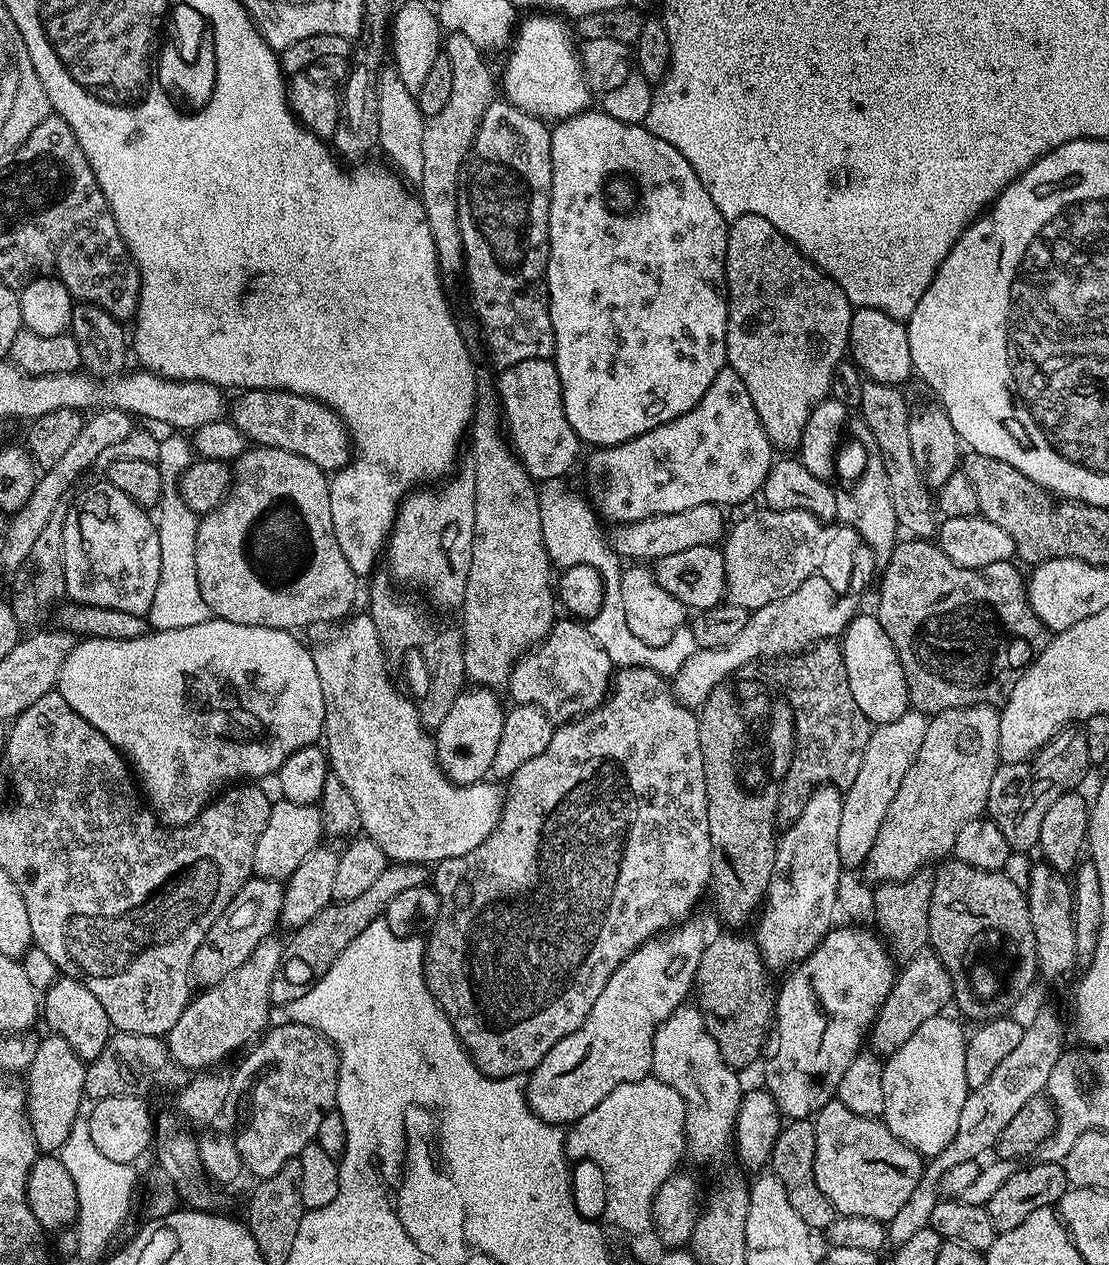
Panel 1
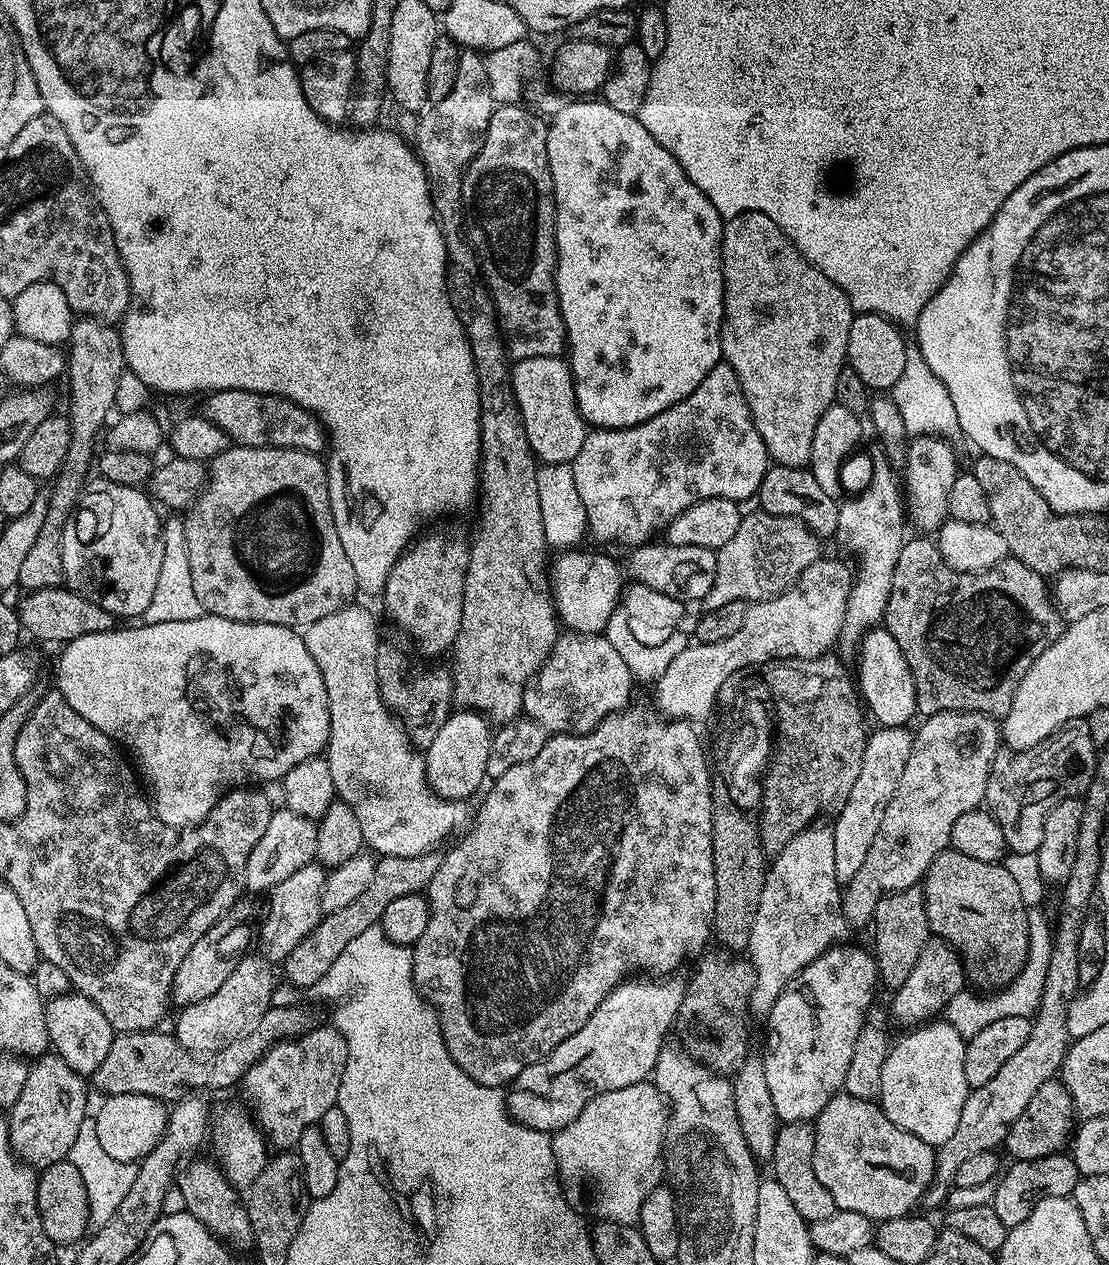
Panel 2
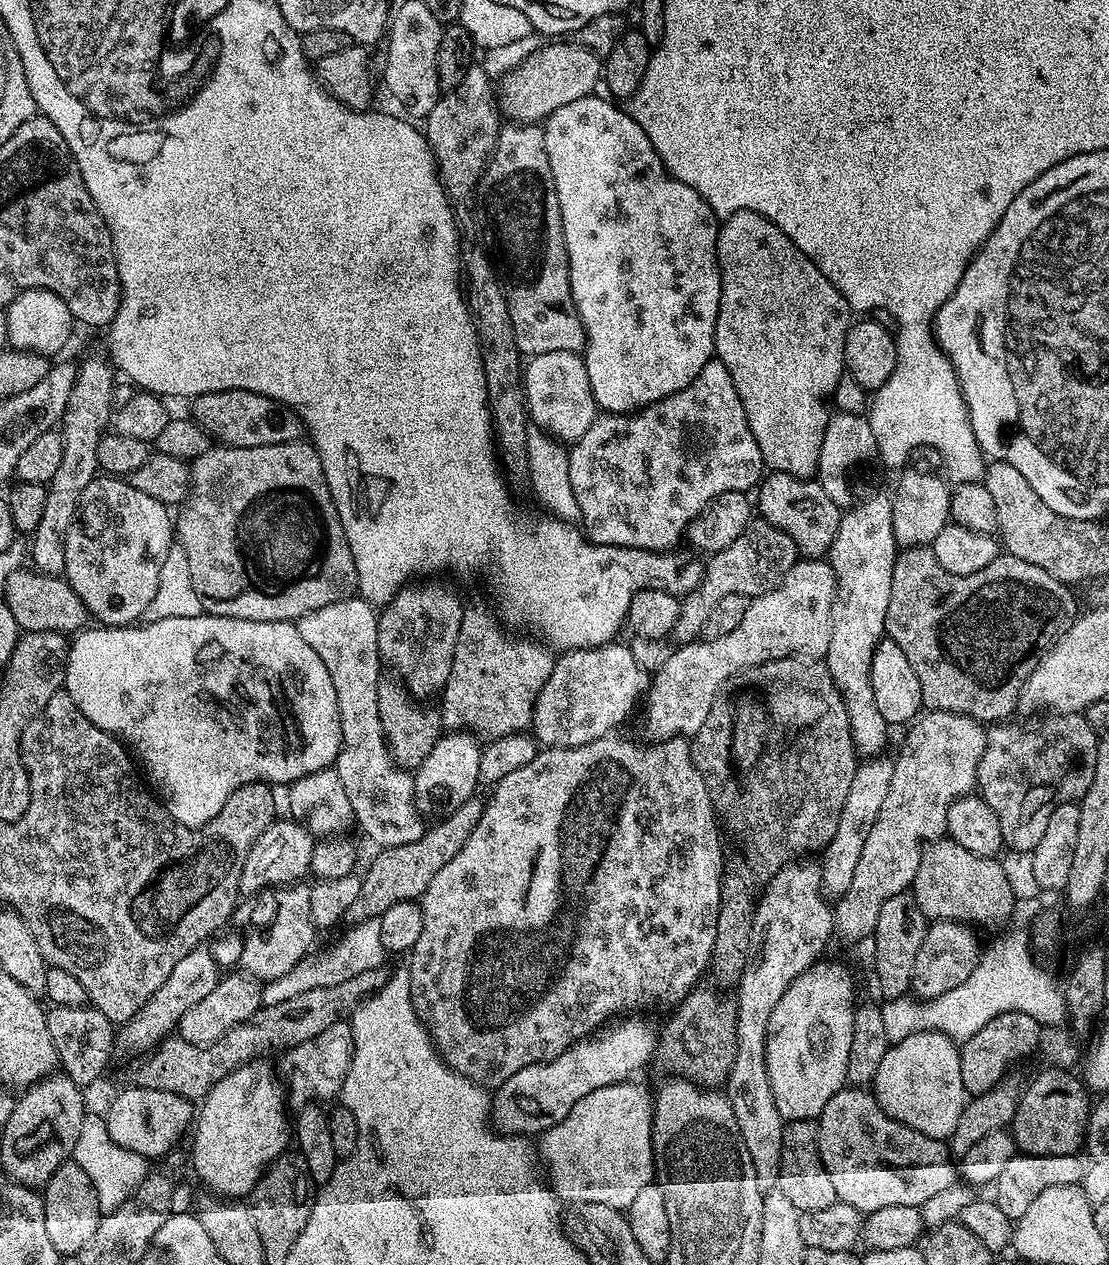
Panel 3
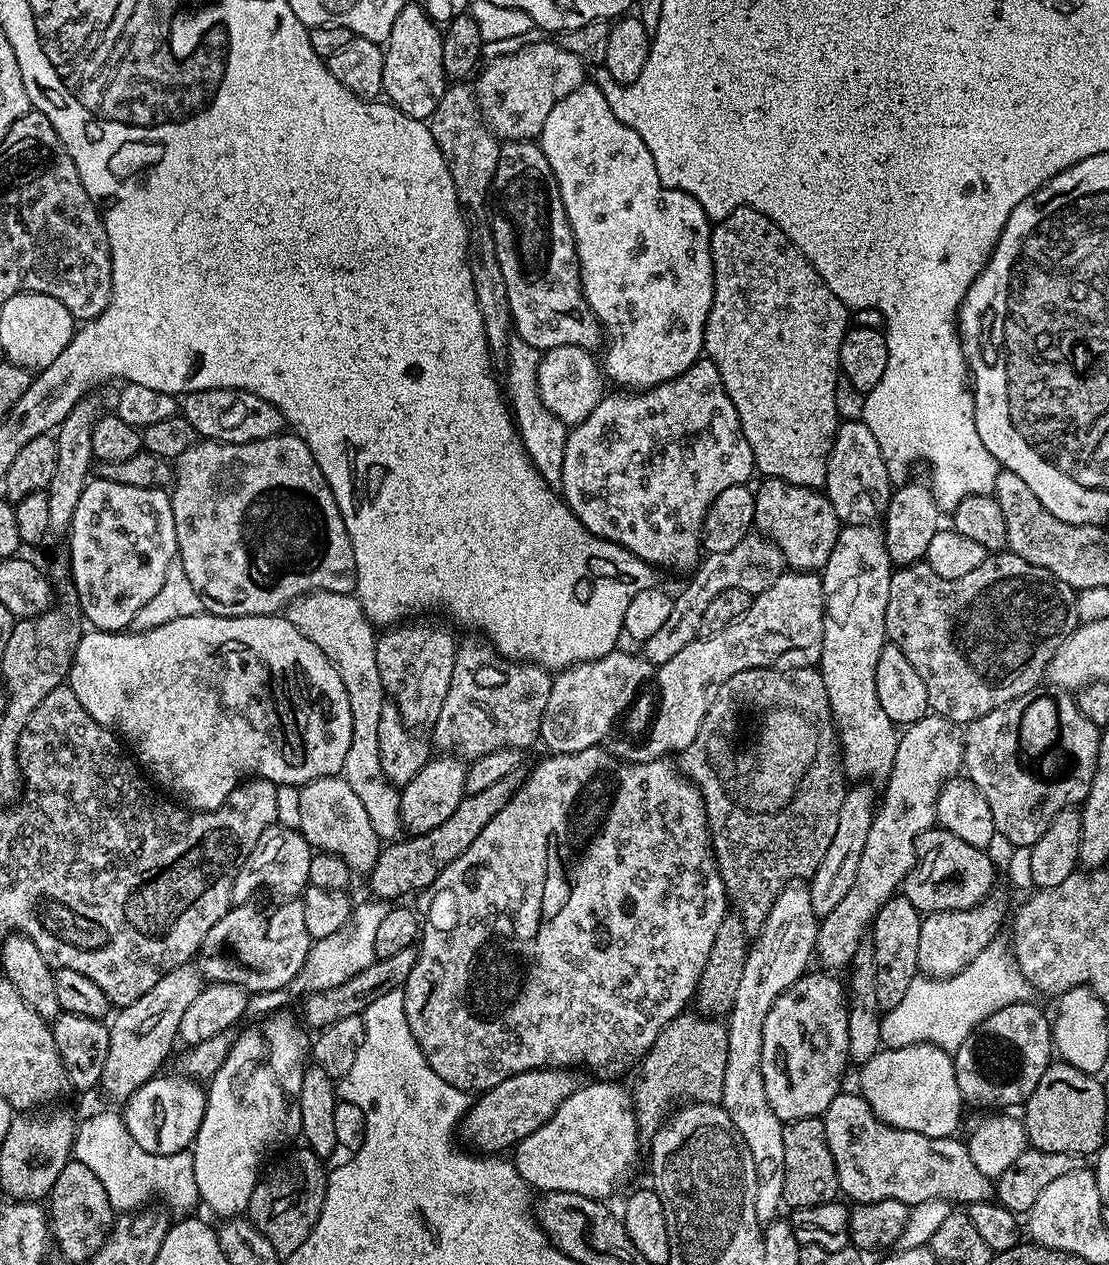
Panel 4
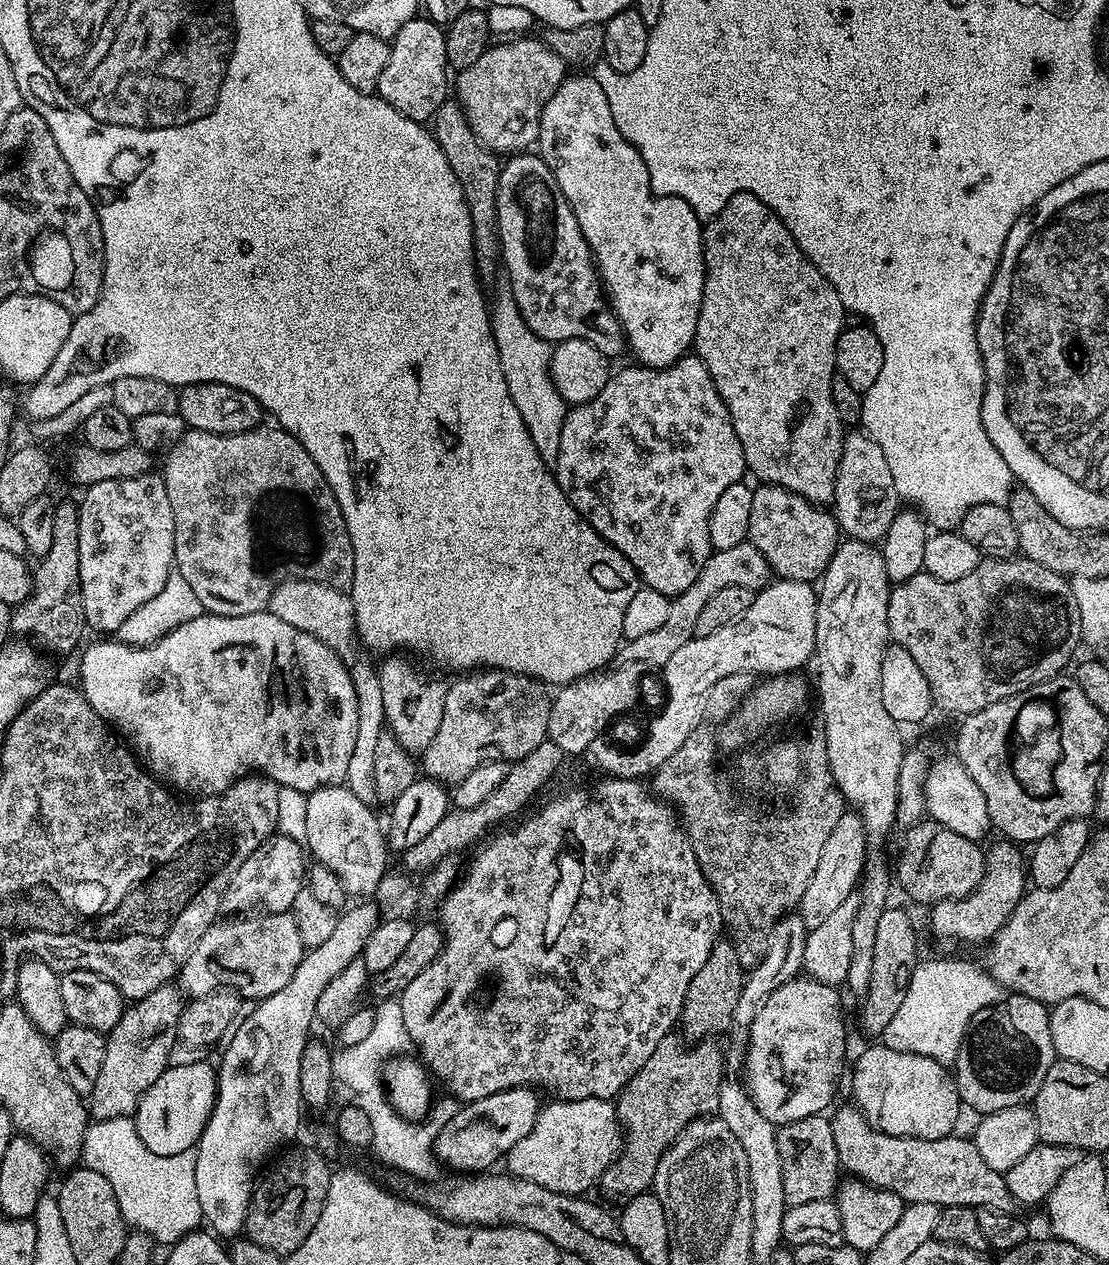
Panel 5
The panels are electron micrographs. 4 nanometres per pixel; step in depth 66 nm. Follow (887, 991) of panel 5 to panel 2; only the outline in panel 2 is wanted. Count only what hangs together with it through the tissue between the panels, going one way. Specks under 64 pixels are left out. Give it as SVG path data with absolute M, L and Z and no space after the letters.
M923 887L889 892L878 902L874 917L876 928L876 974L881 985L895 990L910 978L910 970L918 963L918 954L928 945L930 929L926 918L926 902Z

